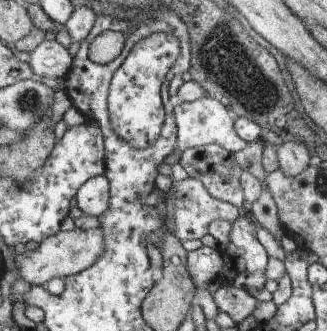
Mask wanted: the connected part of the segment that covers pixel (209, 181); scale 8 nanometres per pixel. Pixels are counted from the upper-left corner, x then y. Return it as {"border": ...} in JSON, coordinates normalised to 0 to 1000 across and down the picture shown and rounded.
{"border":[[[664,435],[593,444],[560,459],[547,495],[581,538],[606,541],[661,604],[731,628],[755,625],[734,550],[740,517],[722,495],[713,462]]]}

